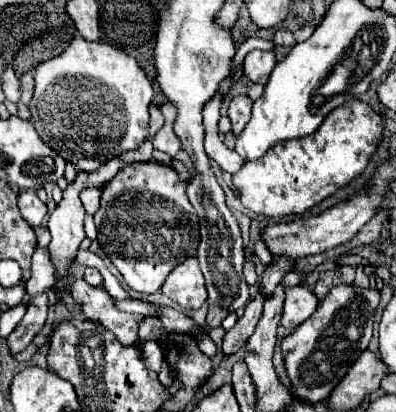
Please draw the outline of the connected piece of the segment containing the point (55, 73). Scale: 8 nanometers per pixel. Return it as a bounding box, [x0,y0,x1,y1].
[29,37,153,171]

